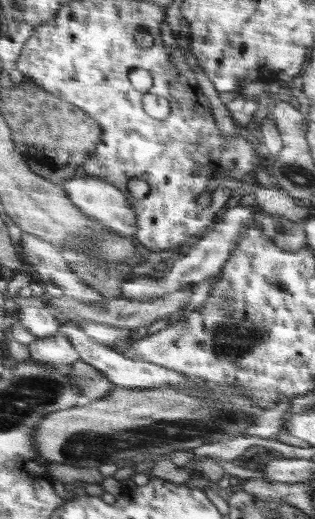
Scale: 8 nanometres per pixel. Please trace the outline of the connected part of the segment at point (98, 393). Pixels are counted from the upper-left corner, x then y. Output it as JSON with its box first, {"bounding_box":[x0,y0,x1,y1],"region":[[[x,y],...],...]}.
{"bounding_box":[65,361,116,405],"region":[[[78,361],[65,370],[71,375],[71,381],[75,382],[79,389],[82,389],[83,395],[78,399],[78,405],[98,401],[106,397],[116,387],[88,362]]]}

